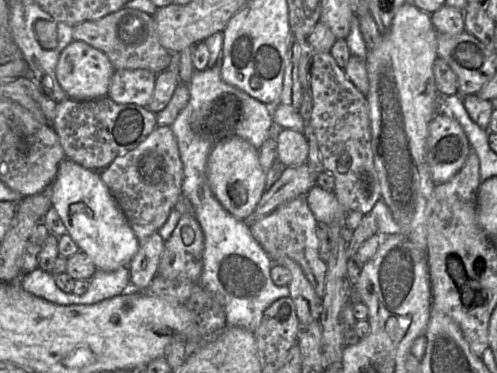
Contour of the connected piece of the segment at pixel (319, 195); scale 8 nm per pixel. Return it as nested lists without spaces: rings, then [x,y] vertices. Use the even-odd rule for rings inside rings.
[[[315,185],[306,194],[310,210],[317,222],[332,224],[341,222],[345,228],[356,230],[362,217],[357,211],[346,212],[338,202],[334,192]]]

